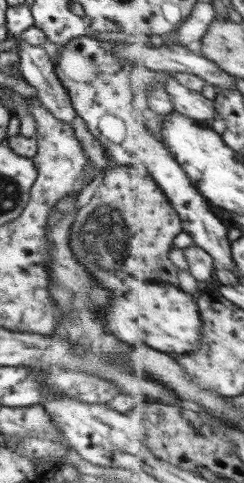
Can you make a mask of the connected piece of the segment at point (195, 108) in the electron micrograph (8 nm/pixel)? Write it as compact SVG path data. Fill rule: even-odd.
M175 76L167 81L167 91L175 111L193 117L205 125L215 121L215 100L210 100L199 91L191 90Z

